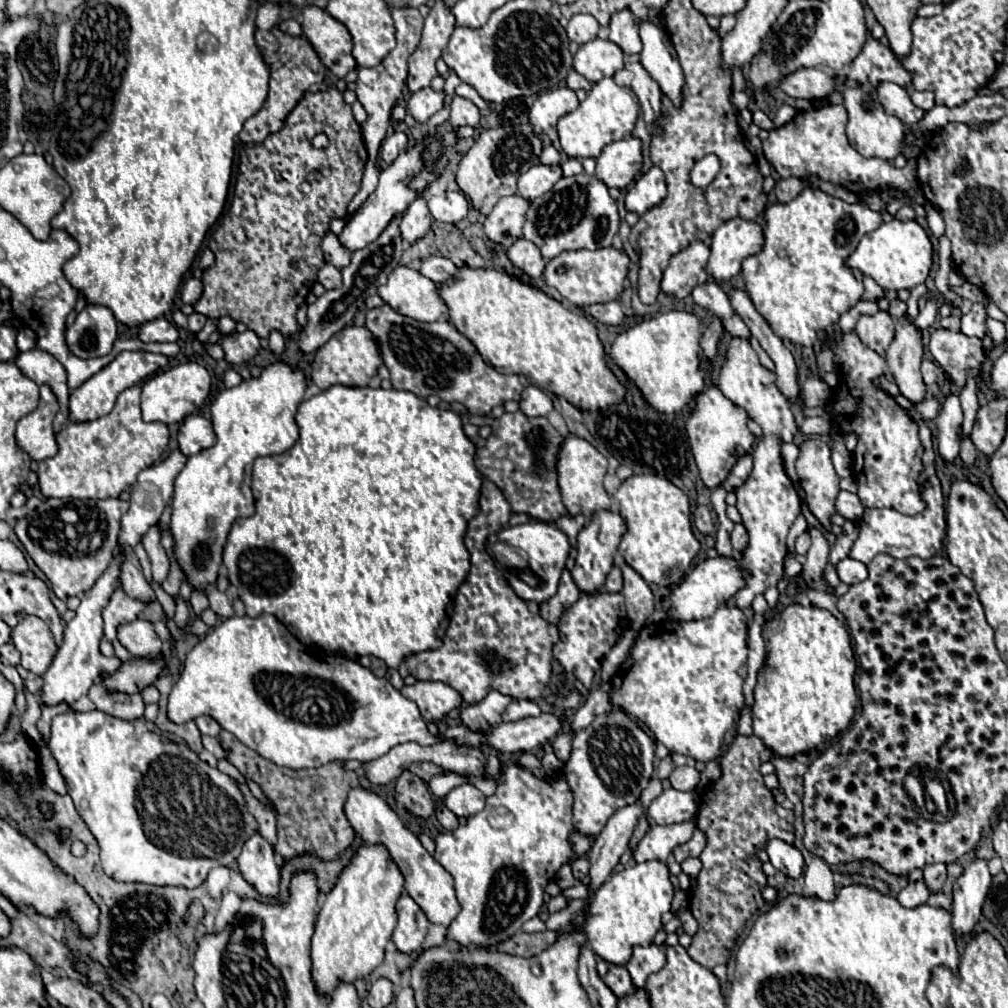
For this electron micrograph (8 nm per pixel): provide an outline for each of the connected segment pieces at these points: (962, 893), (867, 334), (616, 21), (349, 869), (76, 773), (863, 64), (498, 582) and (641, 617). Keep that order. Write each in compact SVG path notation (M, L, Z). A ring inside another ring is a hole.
M975 858L953 884L953 928L959 934L969 934L981 916L981 906L989 892L991 874L987 860Z
M879 310L873 316L859 316L855 332L859 334L863 344L871 346L871 350L885 354L887 346L891 344L893 334L895 334L895 322L889 316L889 312Z
M623 8L611 16L609 40L615 42L625 54L641 52L643 44L639 38L639 20L629 8Z
M361 844L355 850L317 914L311 962L319 992L331 992L339 980L355 982L357 978L367 978L381 964L385 944L397 924L395 904L403 884L405 878L383 844Z
M99 710L57 714L51 724L47 746L67 782L67 794L73 798L79 816L85 820L99 842L103 870L115 880L197 888L203 884L211 868L231 866L237 860L247 834L257 830L255 818L243 810L243 798L239 798L239 790L235 790L235 780L231 776L211 768L207 762L201 762L197 754L185 744L175 744L153 732L137 734L133 722L129 720L113 718ZM147 776L157 776L157 788L163 786L163 824L155 842L145 836L143 822L135 808L137 786Z
M869 32L867 40L865 40L865 44L863 44L863 50L861 50L859 56L849 64L849 72L847 72L847 76L845 76L845 86L843 86L843 92L841 92L843 98L845 98L845 104L843 104L843 106L845 106L847 112L849 112L847 138L849 138L851 146L853 146L859 154L863 154L863 156L867 156L867 158L875 156L875 158L883 158L883 160L893 160L893 158L901 152L901 146L903 146L903 140L905 140L905 124L903 124L899 118L895 118L895 116L891 116L891 114L885 112L885 108L881 106L881 102L879 102L879 98L877 98L877 88L879 88L881 82L895 82L895 84L907 88L907 86L911 84L911 78L913 78L913 74L903 68L903 64L901 64L899 58L893 54L893 50L891 50L889 46L881 44L881 42L879 42L877 38L873 38L871 32Z
M483 480L479 512L469 520L465 534L465 546L471 554L471 570L453 600L453 614L443 644L437 650L417 652L405 658L399 666L399 674L403 678L415 676L417 680L443 682L455 688L467 704L483 700L489 690L525 700L537 700L543 694L551 678L551 648L559 640L559 630L555 624L545 622L539 614L533 614L527 602L517 598L485 550L487 536L507 526L511 514L511 504L503 492L491 480ZM481 614L491 614L503 632L497 632L495 636L483 636L477 632L475 620Z
M615 560L615 564L621 566L623 570L623 598L625 598L625 604L627 604L627 616L629 616L629 622L631 622L631 628L633 630L641 630L645 624L647 624L647 618L653 614L655 610L655 598L653 598L653 592L651 588L647 586L647 582L635 574L635 570L631 570L631 566L627 566L621 560Z

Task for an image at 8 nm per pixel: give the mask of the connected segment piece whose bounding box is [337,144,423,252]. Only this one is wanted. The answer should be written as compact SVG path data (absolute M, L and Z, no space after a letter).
M417 144L411 150L405 150L389 168L385 168L379 176L379 186L377 190L363 202L363 206L349 218L349 222L345 224L343 232L337 236L341 246L349 252L355 252L359 248L365 248L369 242L373 242L389 224L389 220L395 214L401 214L403 210L407 210L407 206L415 200L415 192L407 188L407 180L411 178L411 174L415 174L415 170L419 170L419 166L423 166L421 162L421 152L423 152L423 144Z

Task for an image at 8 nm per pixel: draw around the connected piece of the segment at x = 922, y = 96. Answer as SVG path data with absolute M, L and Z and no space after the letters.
M925 90L925 92L913 92L913 94L911 94L911 100L913 100L915 106L919 106L919 108L925 110L925 112L929 112L929 110L935 106L933 94L931 94L929 90Z

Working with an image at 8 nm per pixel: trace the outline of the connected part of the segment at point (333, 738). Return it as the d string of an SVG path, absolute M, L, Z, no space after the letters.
M261 614L259 618L231 616L215 626L213 632L209 630L209 634L187 654L183 672L169 694L169 720L175 724L185 724L201 714L207 714L215 718L221 728L235 734L245 746L253 748L259 756L275 762L277 766L293 770L317 768L337 758L369 762L387 754L397 744L417 742L421 746L433 746L439 742L439 736L433 736L427 730L415 702L403 698L387 678L377 678L357 660L331 656L319 648L309 648L301 644L283 624L279 630L279 624L281 622L273 614Z

